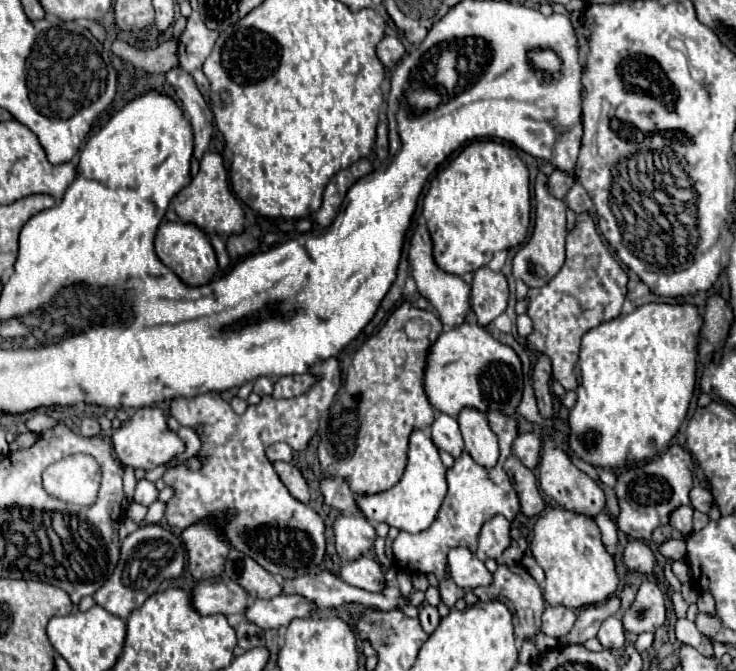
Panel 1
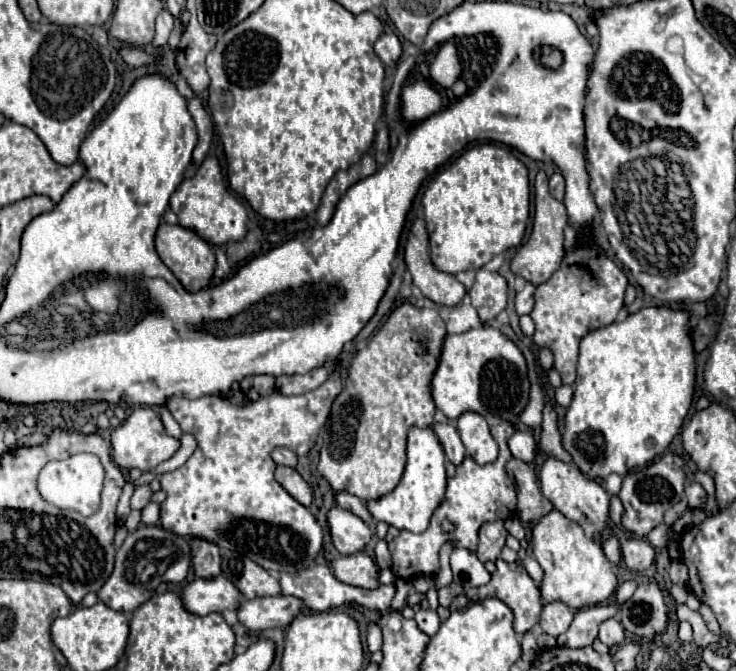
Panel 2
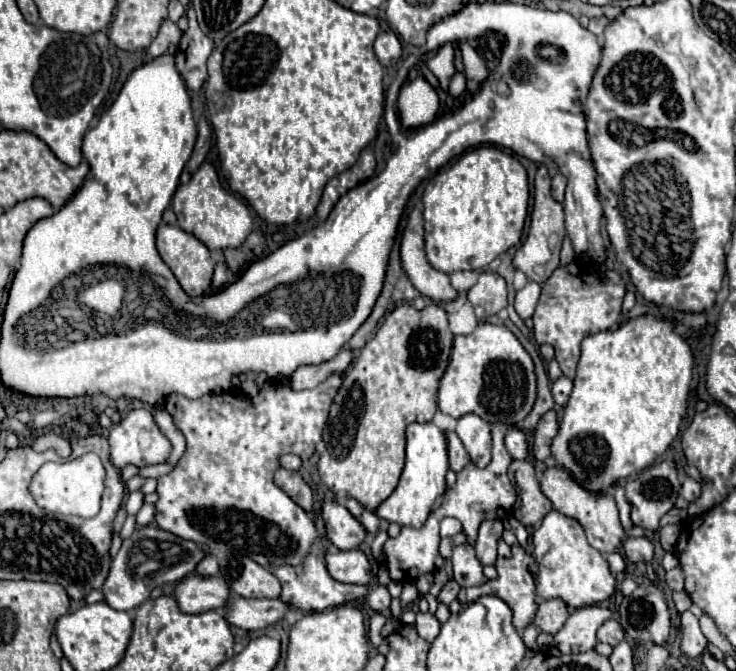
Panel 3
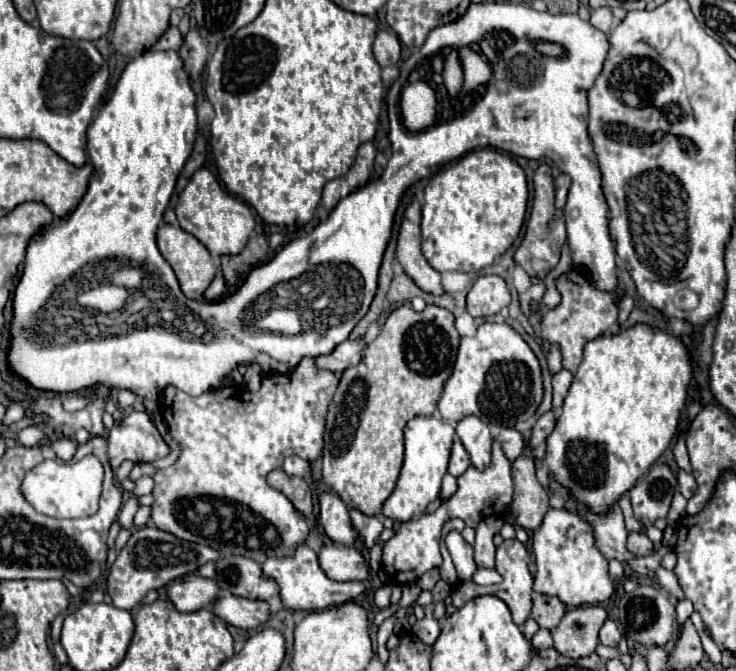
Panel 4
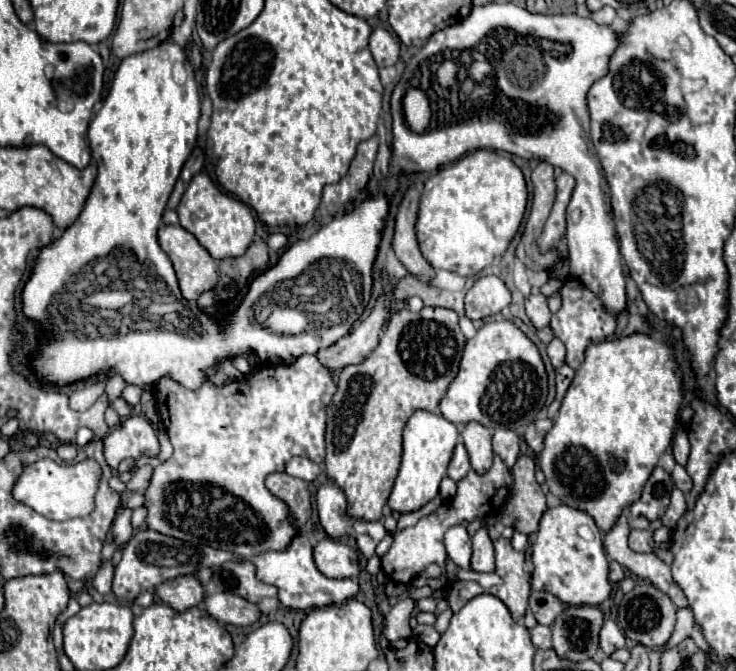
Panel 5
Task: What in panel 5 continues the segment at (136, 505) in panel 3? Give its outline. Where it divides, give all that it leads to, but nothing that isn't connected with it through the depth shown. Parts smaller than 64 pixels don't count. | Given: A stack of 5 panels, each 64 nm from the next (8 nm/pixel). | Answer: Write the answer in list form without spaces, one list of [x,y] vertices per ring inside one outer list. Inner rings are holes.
[[[122,508],[122,512],[116,516],[114,526],[112,526],[112,536],[114,536],[114,546],[116,548],[126,548],[128,540],[132,538],[132,526],[130,526],[130,516],[132,510]]]

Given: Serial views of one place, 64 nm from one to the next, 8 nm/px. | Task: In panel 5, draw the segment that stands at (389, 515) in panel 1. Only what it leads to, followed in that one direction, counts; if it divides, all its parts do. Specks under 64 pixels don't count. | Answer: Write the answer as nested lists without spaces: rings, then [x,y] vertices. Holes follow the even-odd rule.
[[[416,410],[404,426],[404,444],[402,444],[402,464],[396,476],[392,494],[388,498],[390,510],[400,514],[420,510],[428,504],[440,488],[440,480],[446,476],[448,462],[452,458],[454,446],[458,442],[458,428],[446,420],[442,414],[434,414],[428,410]]]

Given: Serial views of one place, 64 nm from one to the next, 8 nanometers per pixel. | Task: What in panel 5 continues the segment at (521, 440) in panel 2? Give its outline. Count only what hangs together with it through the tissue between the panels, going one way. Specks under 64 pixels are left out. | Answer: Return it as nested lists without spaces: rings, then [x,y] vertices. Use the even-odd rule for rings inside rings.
[[[496,430],[492,444],[494,444],[496,456],[500,456],[502,462],[510,470],[518,458],[518,452],[520,452],[520,438],[512,430]]]

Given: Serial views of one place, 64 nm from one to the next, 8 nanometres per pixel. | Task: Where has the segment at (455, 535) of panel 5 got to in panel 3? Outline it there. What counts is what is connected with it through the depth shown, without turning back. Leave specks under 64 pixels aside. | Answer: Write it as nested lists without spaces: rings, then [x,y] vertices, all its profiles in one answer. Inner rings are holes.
[[[470,544],[454,546],[450,562],[452,562],[452,570],[454,570],[454,580],[460,586],[478,586],[478,584],[484,584],[482,564],[476,560],[474,548]]]

